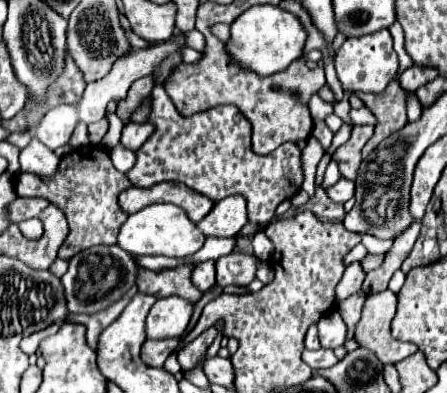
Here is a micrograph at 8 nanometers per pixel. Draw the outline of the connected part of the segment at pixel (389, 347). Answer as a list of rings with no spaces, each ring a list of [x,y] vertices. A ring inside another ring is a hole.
[[[390,290],[368,294],[362,320],[356,324],[354,340],[360,348],[370,350],[382,364],[396,364],[402,358],[408,358],[418,348],[410,342],[400,342],[390,334],[390,322],[396,314],[396,294]]]

